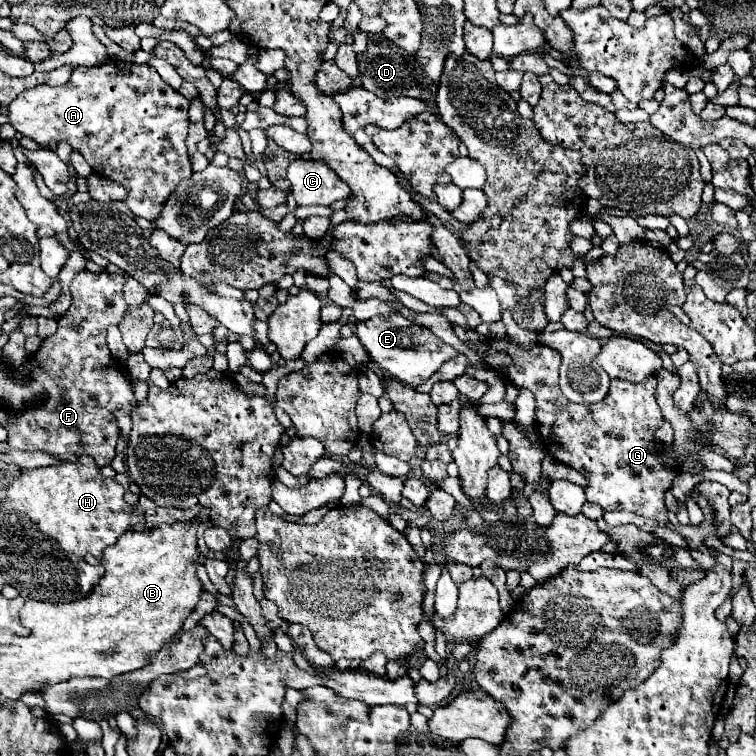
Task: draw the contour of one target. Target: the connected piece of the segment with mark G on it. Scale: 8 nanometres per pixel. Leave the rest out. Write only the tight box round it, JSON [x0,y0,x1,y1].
[476,337,678,521]

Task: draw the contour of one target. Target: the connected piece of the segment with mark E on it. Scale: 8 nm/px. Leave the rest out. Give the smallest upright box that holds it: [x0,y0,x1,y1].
[354,313,458,387]

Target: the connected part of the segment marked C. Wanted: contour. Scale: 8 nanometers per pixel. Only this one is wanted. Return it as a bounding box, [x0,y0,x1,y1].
[288,159,350,205]

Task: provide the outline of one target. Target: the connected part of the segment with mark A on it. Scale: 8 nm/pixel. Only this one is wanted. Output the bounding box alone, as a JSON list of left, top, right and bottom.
[8,59,193,221]

